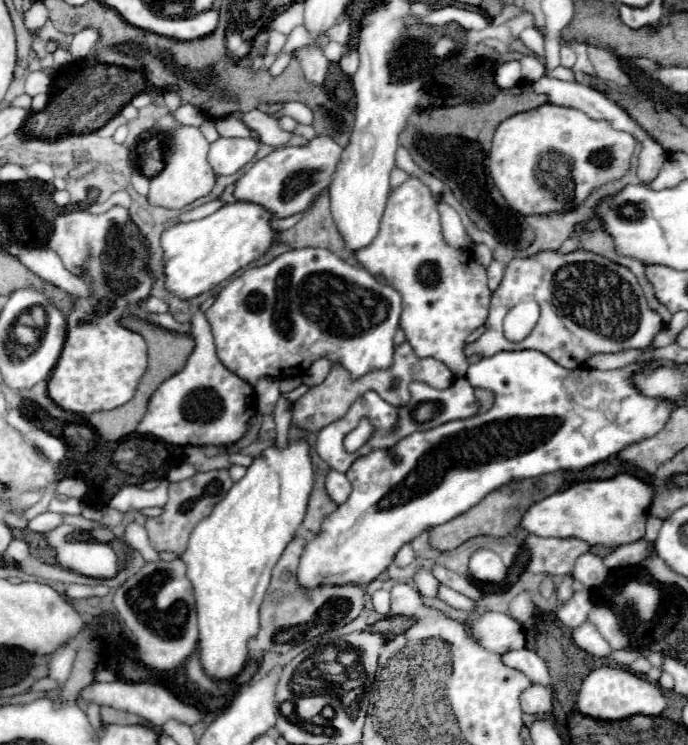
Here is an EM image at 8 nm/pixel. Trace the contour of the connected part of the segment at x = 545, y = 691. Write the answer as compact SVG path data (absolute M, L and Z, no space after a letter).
M532 683L520 693L520 703L524 713L534 713L534 715L544 715L552 711L552 689Z

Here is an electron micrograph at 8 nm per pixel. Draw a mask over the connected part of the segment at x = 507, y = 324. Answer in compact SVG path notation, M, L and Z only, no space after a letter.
M522 301L522 303L518 303L514 309L510 309L510 313L504 319L504 337L512 339L512 341L514 339L518 341L518 337L526 335L524 327L530 325L530 323L534 325L538 321L538 315L540 315L540 309L538 309L536 301Z

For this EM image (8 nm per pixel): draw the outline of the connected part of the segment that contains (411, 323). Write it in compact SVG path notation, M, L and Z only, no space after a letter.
M408 177L402 185L390 189L390 195L388 195L388 203L386 203L386 211L384 211L384 219L380 223L380 231L376 235L376 239L368 245L368 247L362 247L360 251L354 251L354 257L358 259L358 263L368 269L374 277L384 277L388 285L392 285L400 297L402 297L402 315L400 315L400 329L404 331L406 335L406 341L412 345L412 349L416 351L416 355L420 357L432 357L432 359L438 359L442 363L446 363L450 367L450 371L456 375L456 377L464 377L466 375L466 369L468 369L468 359L464 355L464 343L468 339L468 335L478 329L480 325L486 323L486 317L488 317L488 305L490 305L490 289L488 289L488 279L486 279L486 269L474 259L474 253L472 251L460 251L456 247L450 247L444 237L442 237L442 227L440 227L440 215L438 215L438 201L432 199L432 191L428 191L428 187L424 187L424 183L420 183L420 179L412 179Z

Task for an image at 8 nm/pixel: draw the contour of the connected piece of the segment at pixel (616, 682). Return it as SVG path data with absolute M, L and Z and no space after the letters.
M598 667L592 669L580 687L578 693L578 709L594 719L606 719L606 721L616 721L616 719L626 719L632 715L660 715L666 707L666 699L662 695L662 689L648 681L646 677L628 671L624 667Z

